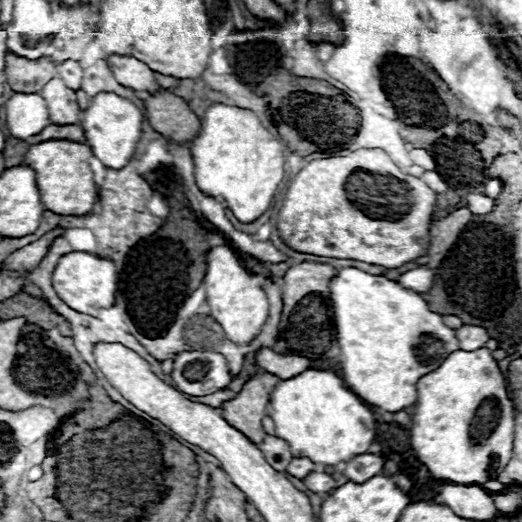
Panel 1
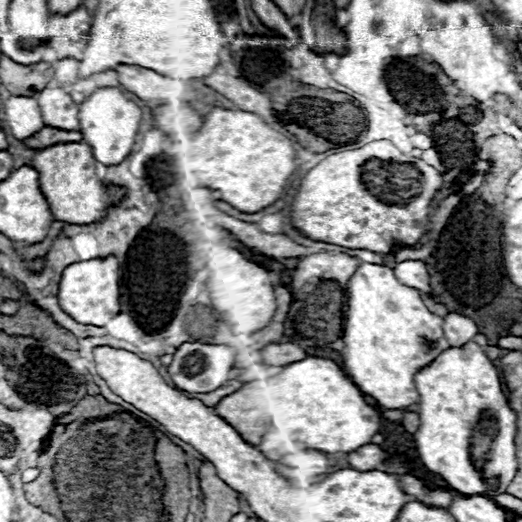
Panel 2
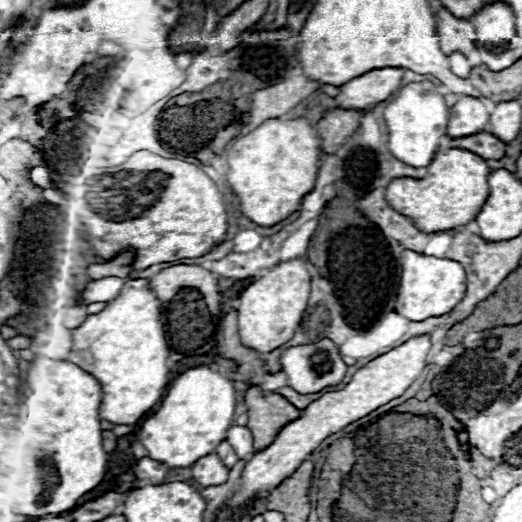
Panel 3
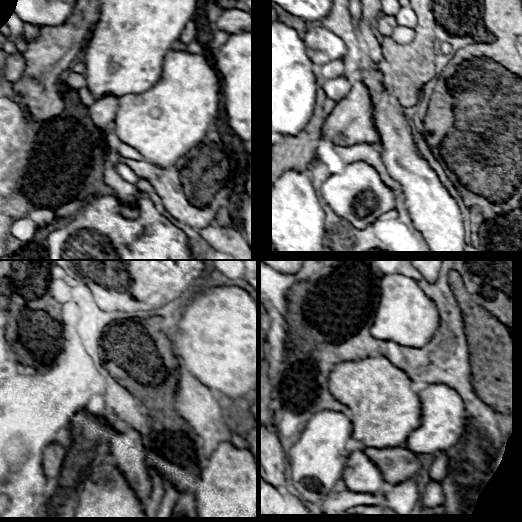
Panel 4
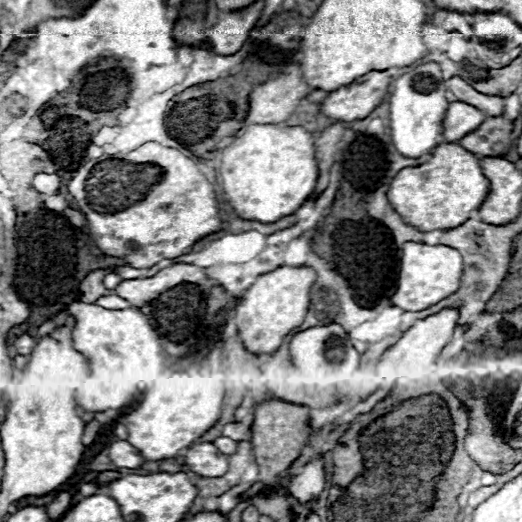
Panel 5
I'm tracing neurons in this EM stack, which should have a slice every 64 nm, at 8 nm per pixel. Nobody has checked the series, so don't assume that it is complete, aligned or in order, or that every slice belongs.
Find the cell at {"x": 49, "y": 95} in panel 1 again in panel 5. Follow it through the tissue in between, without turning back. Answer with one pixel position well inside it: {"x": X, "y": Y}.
{"x": 460, "y": 118}

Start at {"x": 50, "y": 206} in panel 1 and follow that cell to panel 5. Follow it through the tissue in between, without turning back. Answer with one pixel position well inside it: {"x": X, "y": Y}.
{"x": 439, "y": 195}

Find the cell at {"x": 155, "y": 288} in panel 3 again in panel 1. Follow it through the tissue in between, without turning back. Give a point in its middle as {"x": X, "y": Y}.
{"x": 300, "y": 280}

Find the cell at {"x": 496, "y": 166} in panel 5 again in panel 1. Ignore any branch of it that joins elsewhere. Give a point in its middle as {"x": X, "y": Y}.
{"x": 11, "y": 206}

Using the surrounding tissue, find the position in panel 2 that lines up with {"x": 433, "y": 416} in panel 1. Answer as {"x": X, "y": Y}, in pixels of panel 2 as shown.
{"x": 432, "y": 418}

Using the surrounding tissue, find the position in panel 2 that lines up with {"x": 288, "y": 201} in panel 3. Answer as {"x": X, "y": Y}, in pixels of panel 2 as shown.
{"x": 229, "y": 193}

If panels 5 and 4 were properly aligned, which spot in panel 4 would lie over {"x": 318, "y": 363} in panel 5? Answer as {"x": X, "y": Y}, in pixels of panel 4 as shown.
{"x": 353, "y": 188}

